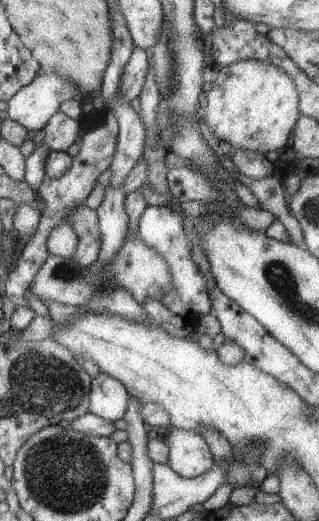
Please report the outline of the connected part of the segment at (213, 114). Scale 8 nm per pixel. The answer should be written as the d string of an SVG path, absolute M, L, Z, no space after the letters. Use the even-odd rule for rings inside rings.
M241 60L221 67L211 84L206 86L207 107L205 123L212 127L225 149L241 148L266 154L268 151L279 150L289 141L300 112L299 92L291 76L271 62L261 60Z

